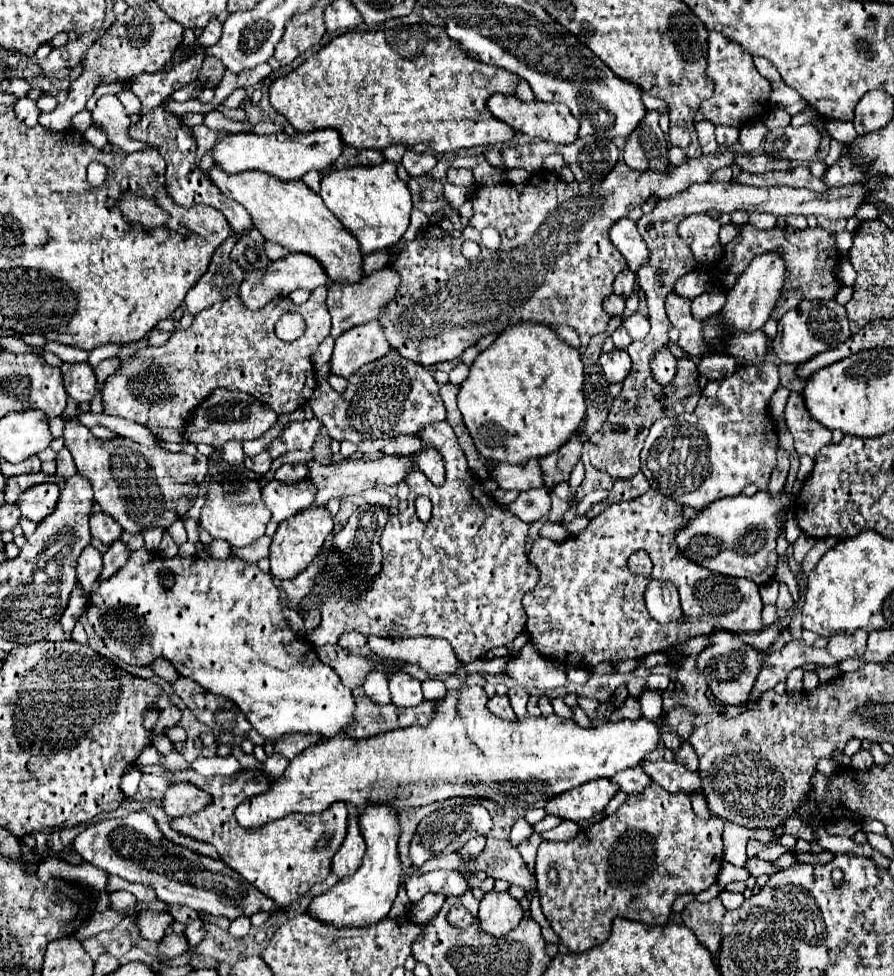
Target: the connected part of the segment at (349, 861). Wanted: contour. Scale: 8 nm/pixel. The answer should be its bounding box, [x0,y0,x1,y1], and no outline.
[333,808,365,878]

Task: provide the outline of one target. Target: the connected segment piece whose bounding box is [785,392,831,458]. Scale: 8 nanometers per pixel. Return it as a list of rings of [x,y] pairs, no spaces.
[[[791,392],[789,400],[787,400],[785,420],[795,438],[797,456],[807,454],[813,458],[819,452],[819,448],[823,448],[831,442],[831,430],[823,428],[809,416],[809,412],[801,400],[801,394],[797,394],[797,392]]]

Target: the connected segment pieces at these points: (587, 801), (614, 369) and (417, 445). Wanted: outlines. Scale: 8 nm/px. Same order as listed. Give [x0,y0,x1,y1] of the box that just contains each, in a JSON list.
[[545,778,619,820],[601,350,631,382],[383,434,421,456]]

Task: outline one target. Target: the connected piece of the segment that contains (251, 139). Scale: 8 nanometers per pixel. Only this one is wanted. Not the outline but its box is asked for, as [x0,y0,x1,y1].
[213,128,345,180]

